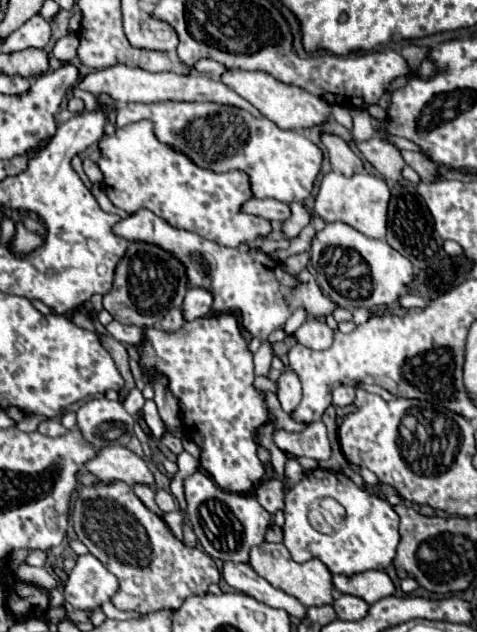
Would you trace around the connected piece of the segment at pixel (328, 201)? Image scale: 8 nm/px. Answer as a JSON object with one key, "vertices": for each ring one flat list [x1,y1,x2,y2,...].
{"vertices":[[330,171,322,177,314,213,320,215,326,223,344,221,372,239,384,239,388,221,388,203,390,203,390,189,382,177,368,173,356,173,352,177,346,177,340,171]]}

